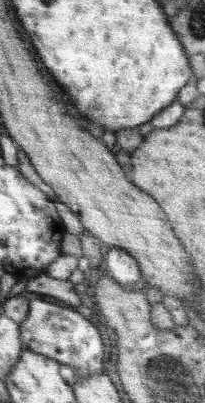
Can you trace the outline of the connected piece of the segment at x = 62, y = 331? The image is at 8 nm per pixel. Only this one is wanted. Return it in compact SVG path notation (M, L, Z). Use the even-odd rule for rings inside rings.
M32 299L27 317L20 322L23 347L51 357L62 364L71 366L78 375L99 375L103 373L103 341L95 325L91 325L83 315L73 309L63 309L59 305Z

